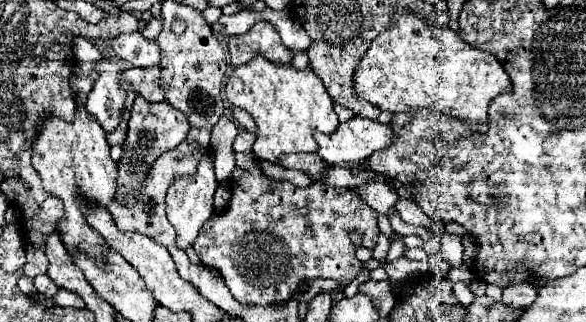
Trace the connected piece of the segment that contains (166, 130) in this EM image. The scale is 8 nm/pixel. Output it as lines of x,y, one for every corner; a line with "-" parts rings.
137,96
135,104
131,108
131,118
129,118
129,130
127,130
127,140
123,144
123,158
117,162
119,168
119,186
121,186
121,196
129,196
131,190
137,190
141,186
151,162
163,154
165,150
171,150
173,146
181,144
189,134
189,120
185,114
177,108
173,108
167,102
147,102
145,98

